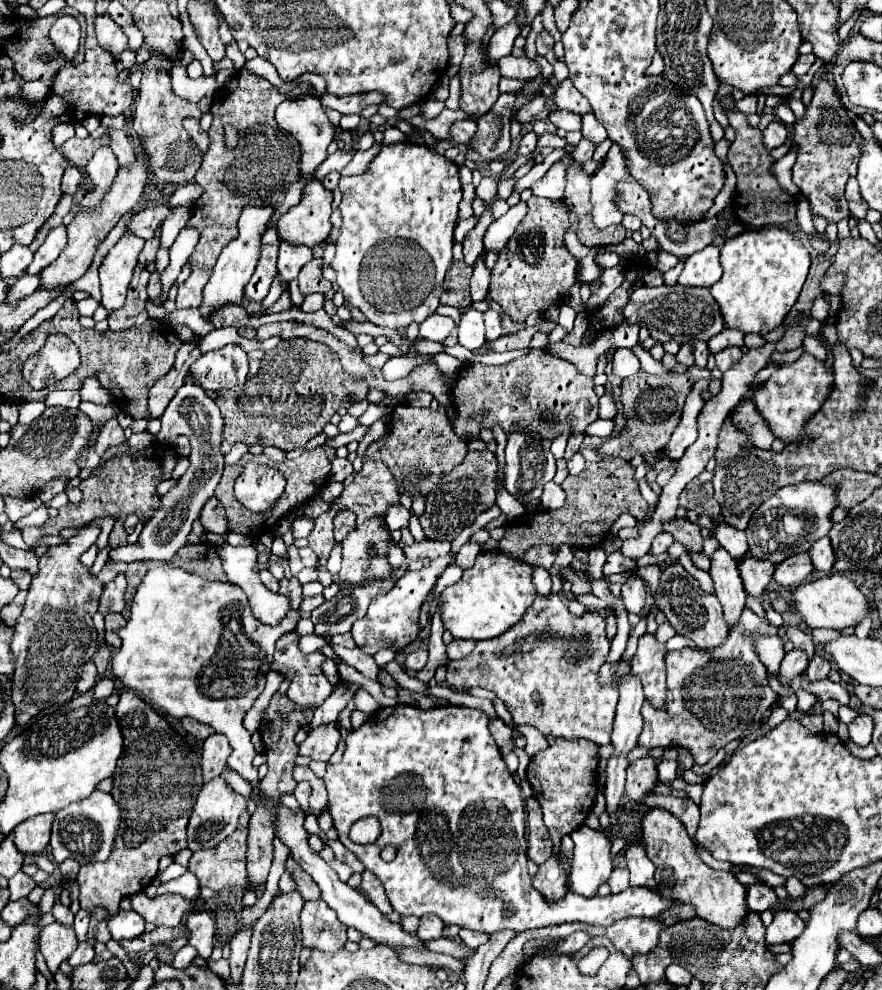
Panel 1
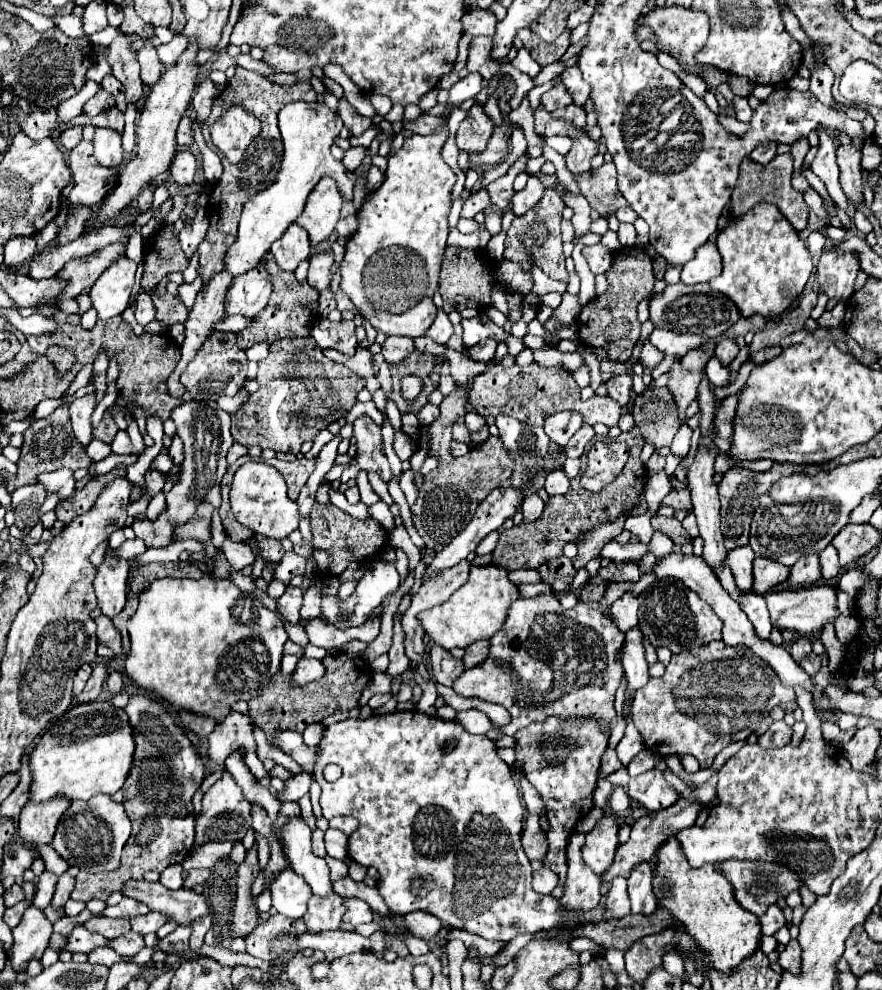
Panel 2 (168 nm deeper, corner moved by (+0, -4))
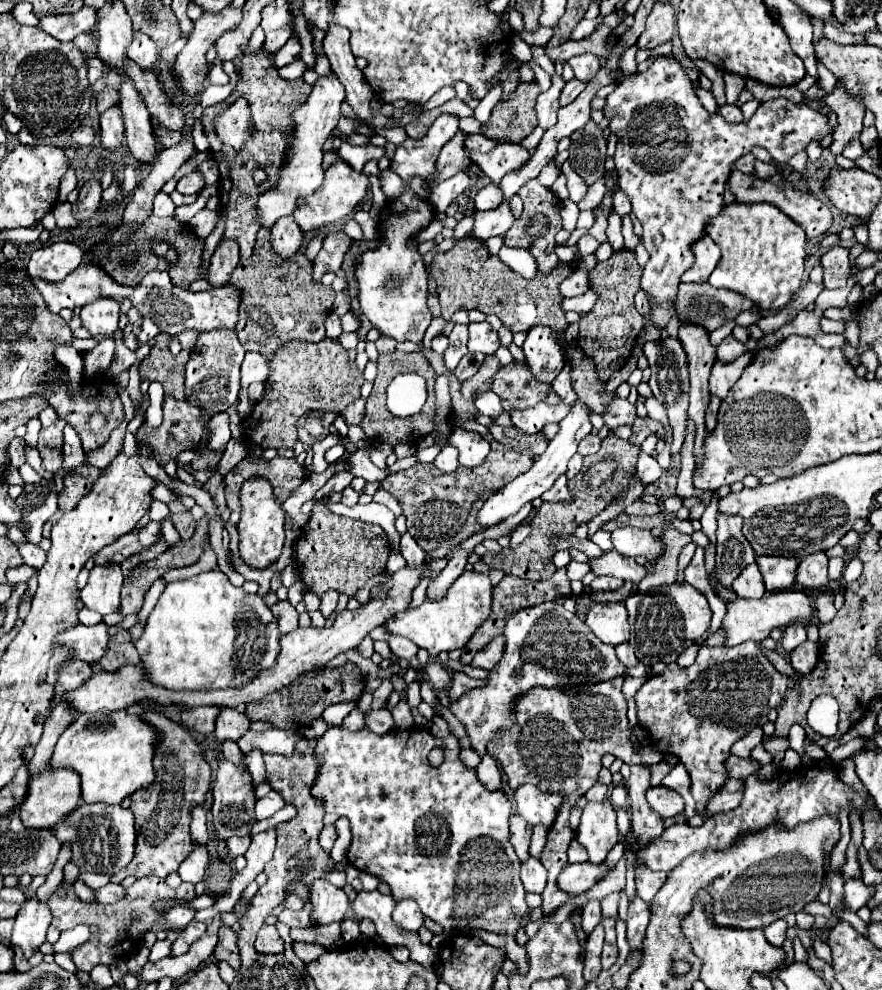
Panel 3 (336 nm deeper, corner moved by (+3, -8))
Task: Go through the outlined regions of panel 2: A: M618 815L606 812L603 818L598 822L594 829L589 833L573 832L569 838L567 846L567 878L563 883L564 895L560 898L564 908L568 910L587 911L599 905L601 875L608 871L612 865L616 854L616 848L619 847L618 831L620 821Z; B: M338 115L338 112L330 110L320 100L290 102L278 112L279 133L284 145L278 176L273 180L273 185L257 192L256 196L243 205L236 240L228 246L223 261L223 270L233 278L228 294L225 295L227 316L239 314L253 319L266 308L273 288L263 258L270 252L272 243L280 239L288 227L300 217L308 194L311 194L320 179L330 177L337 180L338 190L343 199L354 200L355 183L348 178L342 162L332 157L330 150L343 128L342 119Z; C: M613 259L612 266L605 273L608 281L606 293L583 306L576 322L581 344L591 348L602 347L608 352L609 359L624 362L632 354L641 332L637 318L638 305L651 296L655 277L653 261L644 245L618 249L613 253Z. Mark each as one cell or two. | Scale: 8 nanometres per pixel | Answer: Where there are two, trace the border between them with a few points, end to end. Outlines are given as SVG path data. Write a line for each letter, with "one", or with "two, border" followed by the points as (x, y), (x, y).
A: two, border (587, 833), (580, 850), (581, 858), (600, 877)
B: two, border (262, 262), (260, 261), (251, 269), (232, 277)
C: one

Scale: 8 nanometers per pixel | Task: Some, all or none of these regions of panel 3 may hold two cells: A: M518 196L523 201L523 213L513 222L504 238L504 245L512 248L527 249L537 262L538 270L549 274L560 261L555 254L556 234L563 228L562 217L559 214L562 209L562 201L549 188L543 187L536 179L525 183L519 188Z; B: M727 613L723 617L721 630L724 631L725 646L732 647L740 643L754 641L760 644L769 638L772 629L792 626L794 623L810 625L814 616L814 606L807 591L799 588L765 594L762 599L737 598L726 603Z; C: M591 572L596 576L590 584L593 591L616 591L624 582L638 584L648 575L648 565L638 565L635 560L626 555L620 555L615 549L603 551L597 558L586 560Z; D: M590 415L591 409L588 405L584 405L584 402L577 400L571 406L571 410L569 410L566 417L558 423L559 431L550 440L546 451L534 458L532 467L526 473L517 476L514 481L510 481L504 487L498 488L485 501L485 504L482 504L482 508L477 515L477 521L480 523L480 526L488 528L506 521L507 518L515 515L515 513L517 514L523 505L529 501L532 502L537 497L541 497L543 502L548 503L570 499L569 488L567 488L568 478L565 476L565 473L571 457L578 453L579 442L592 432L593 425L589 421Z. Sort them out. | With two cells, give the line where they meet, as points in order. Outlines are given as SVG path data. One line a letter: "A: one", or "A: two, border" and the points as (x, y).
A: one
B: one
C: two, border (596, 576), (610, 575), (619, 578), (623, 582)
D: two, border (564, 475), (561, 474), (541, 496)

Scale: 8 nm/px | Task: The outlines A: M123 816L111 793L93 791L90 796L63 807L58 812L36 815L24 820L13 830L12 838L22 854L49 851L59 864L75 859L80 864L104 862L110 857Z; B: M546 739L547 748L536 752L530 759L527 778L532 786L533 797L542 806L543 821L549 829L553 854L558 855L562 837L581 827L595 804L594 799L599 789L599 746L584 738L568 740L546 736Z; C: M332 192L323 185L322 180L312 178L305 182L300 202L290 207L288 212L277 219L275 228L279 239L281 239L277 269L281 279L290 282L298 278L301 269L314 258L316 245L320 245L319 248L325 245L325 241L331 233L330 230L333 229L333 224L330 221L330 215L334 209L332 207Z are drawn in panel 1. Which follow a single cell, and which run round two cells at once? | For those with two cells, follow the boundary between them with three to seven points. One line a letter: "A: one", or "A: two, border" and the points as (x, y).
A: two, border (55, 812), (50, 828), (48, 850)
B: one
C: two, border (281, 241), (303, 244), (315, 249)

